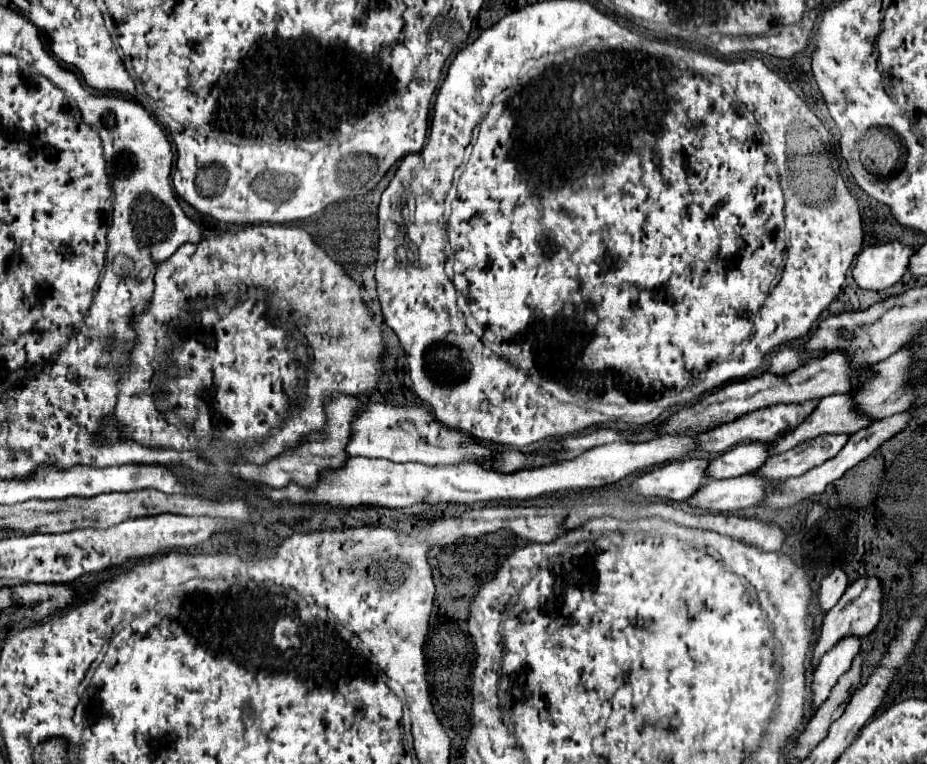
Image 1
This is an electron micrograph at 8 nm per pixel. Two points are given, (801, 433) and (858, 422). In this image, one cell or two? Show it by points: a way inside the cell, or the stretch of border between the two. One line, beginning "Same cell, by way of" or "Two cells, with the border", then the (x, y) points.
Same cell, by way of (829, 418)

